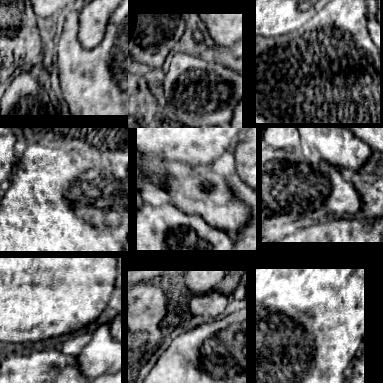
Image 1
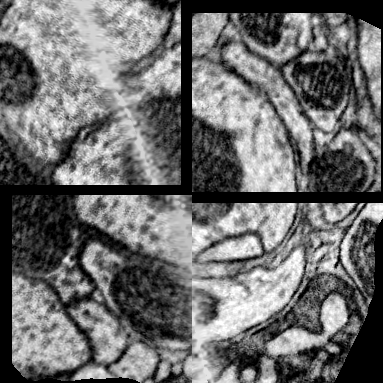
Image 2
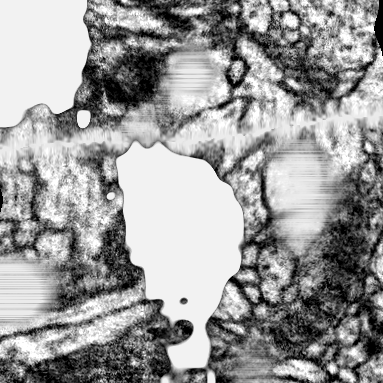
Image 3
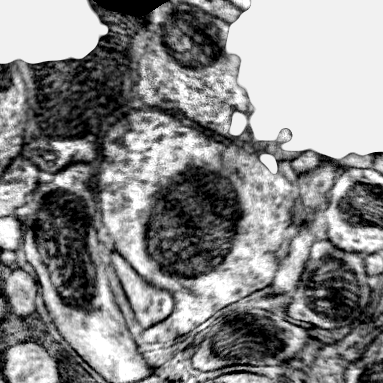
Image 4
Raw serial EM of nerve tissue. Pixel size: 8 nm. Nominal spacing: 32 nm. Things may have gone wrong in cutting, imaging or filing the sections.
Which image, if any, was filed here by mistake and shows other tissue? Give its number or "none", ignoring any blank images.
3

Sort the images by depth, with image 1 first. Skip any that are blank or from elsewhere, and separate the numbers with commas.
1, 4, 2

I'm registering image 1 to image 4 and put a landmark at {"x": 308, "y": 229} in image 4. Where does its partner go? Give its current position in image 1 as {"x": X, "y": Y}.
{"x": 155, "y": 183}

